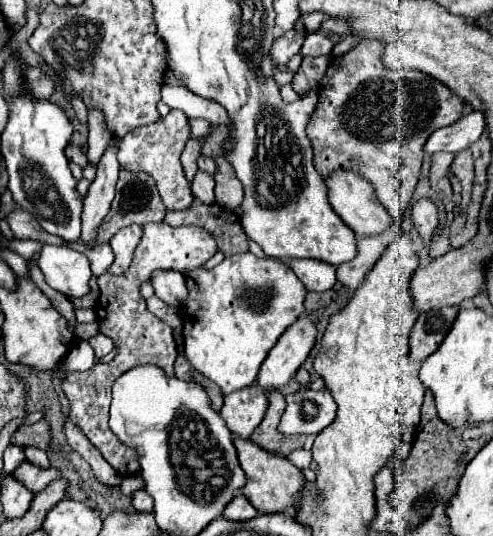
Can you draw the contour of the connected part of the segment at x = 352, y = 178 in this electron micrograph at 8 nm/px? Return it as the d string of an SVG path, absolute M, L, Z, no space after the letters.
M338 169L332 175L328 175L324 179L324 183L328 187L328 201L330 201L330 205L342 217L342 221L348 227L352 227L352 231L356 235L368 237L368 235L382 233L382 231L386 231L386 227L390 227L392 217L388 215L388 211L384 211L384 205L380 205L380 201L376 197L376 191L374 191L374 187L372 187L372 183L368 179L360 177L354 171Z

